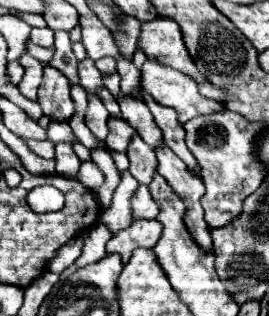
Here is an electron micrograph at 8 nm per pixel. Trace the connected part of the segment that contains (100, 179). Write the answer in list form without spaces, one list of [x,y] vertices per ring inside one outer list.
[[[82,163],[80,173],[78,173],[80,183],[84,183],[86,187],[92,187],[92,191],[96,191],[102,183],[104,183],[104,175],[100,173],[100,169],[96,169],[92,163]]]

